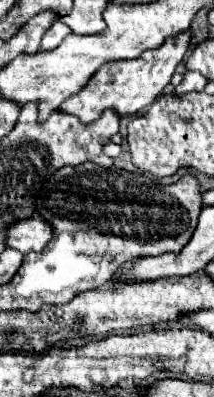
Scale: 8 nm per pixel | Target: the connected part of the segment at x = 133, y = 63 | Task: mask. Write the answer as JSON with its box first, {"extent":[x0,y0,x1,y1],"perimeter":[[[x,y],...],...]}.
{"extent":[58,31,190,123],"perimeter":[[[184,31],[178,37],[170,37],[166,39],[166,43],[160,49],[150,49],[144,51],[140,57],[136,59],[120,59],[120,61],[110,61],[106,65],[102,65],[86,83],[86,87],[82,87],[82,91],[74,93],[70,99],[66,99],[58,111],[66,113],[66,115],[74,115],[78,117],[82,123],[92,123],[96,121],[102,111],[106,109],[114,109],[118,113],[118,117],[130,117],[136,115],[140,109],[148,107],[150,103],[154,103],[156,97],[162,95],[164,87],[170,83],[172,73],[176,69],[176,65],[182,61],[184,53],[188,51],[190,45],[190,31]]]}

